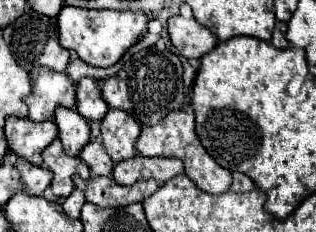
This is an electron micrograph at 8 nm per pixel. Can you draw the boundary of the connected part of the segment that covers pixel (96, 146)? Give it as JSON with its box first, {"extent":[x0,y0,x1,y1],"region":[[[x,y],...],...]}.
{"extent":[79,140,113,176],"region":[[[97,140],[89,142],[81,150],[79,158],[89,166],[91,176],[111,176],[111,172],[113,172],[113,160],[107,156],[103,144]]]}

